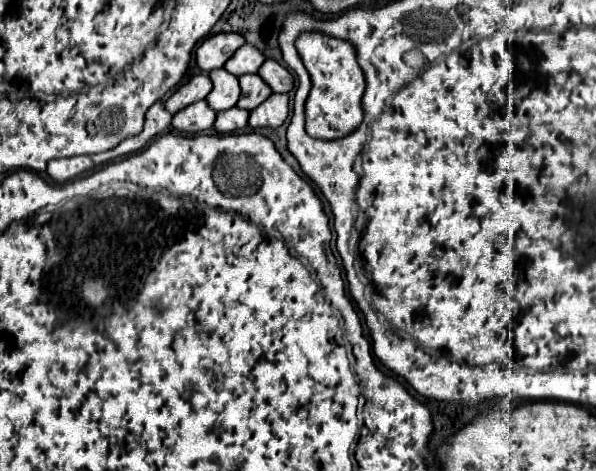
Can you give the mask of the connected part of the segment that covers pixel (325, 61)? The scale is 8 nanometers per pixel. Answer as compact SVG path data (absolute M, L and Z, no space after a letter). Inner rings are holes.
M300 33L296 39L298 55L308 69L312 87L306 99L306 131L316 139L340 139L358 127L364 119L362 95L364 95L364 73L360 69L354 47L344 41L324 33ZM314 75L320 75L320 79Z

